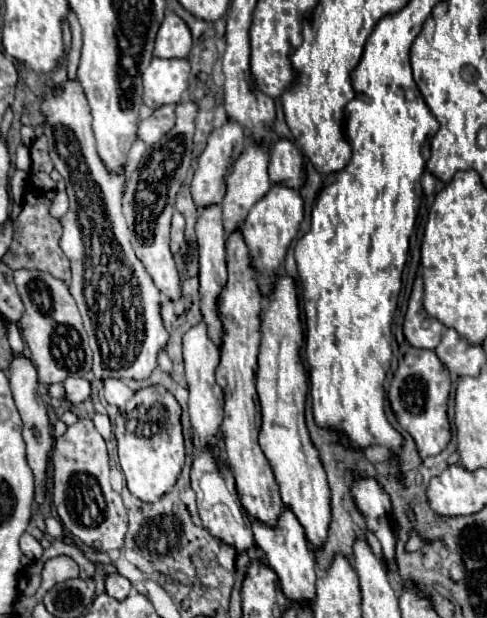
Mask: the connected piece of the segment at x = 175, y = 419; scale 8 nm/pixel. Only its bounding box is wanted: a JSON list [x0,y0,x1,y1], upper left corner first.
[115,385,185,503]

